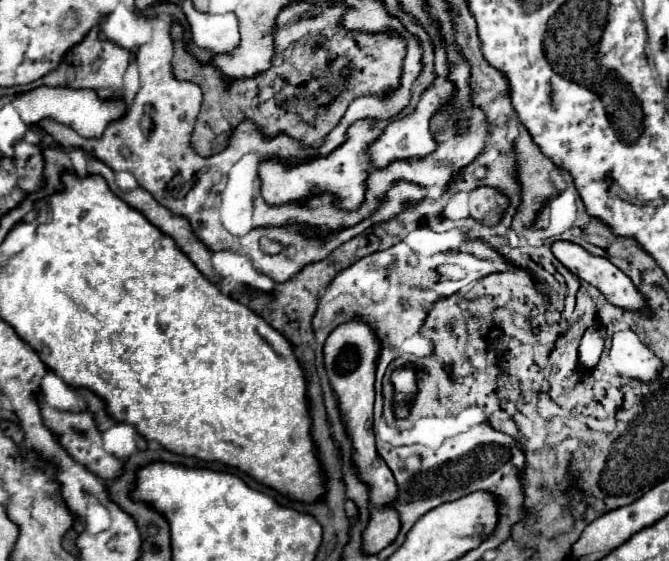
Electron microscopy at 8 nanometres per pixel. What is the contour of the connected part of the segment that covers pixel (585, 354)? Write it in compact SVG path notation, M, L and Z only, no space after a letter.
M594 318L594 324L590 328L584 330L582 338L580 338L580 346L578 346L578 376L584 378L588 372L592 372L602 356L602 350L606 346L606 338L608 332L604 328L604 324L600 322L600 318Z

